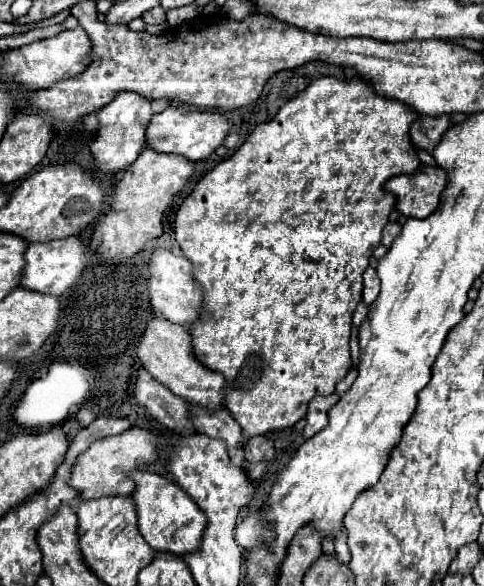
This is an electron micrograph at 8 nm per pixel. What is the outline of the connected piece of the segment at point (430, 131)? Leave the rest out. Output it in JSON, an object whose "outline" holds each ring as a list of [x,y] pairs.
{"outline":[[[418,116],[414,124],[410,126],[410,138],[416,148],[422,148],[426,152],[432,152],[442,138],[442,134],[450,128],[450,118],[448,116]]]}

